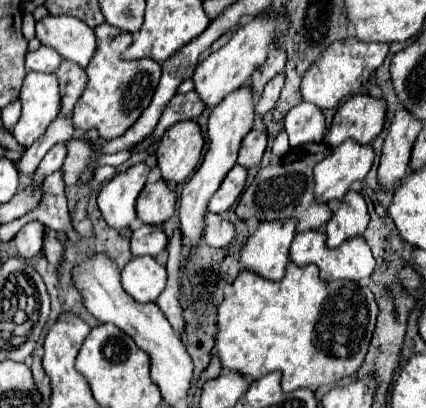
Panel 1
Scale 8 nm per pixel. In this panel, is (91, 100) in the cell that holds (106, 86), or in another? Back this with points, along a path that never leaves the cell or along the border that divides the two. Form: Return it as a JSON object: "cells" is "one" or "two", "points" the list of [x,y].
{"cells":"one","points":[[96,100]]}

